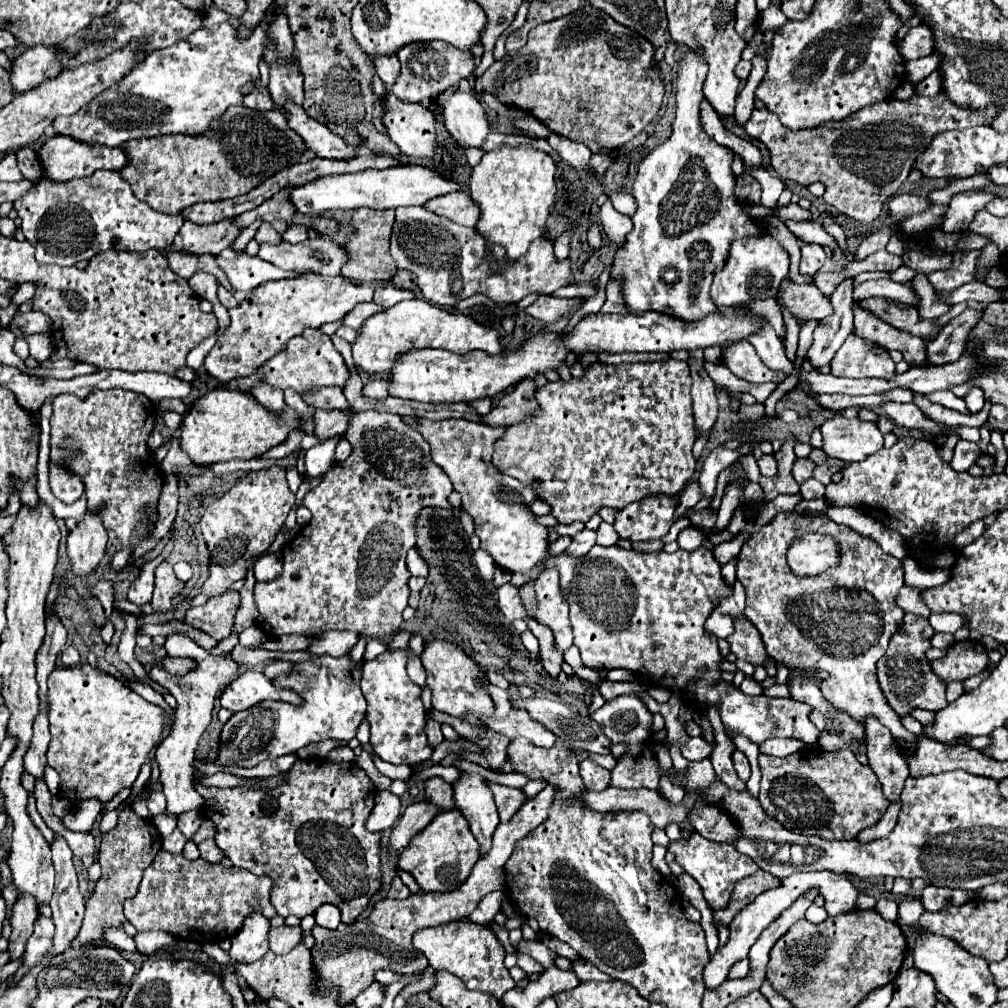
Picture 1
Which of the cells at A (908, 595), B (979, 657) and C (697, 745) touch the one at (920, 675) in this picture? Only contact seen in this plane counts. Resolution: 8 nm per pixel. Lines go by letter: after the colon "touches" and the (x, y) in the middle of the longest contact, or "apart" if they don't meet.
A: touches (916, 613)
B: touches (936, 673)
C: apart

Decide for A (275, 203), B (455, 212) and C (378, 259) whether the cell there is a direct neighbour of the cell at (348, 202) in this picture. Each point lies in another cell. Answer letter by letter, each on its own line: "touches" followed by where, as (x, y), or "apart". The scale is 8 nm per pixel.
A: touches (292, 201)
B: touches (441, 195)
C: touches (373, 208)

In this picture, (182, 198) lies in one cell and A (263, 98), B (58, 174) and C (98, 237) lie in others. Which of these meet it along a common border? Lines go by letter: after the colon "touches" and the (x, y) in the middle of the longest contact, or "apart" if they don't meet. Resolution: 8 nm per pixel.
A: touches (257, 109)
B: touches (126, 157)
C: touches (141, 199)

